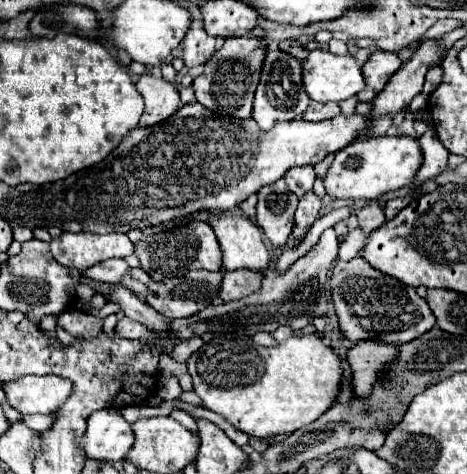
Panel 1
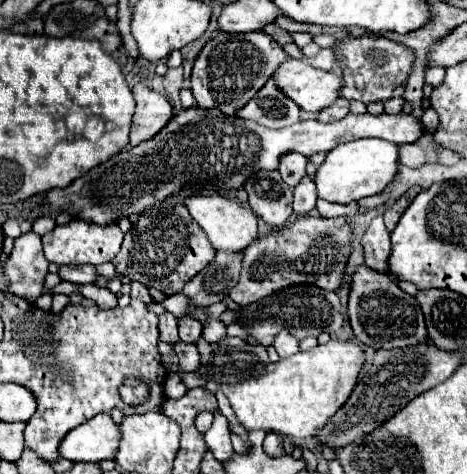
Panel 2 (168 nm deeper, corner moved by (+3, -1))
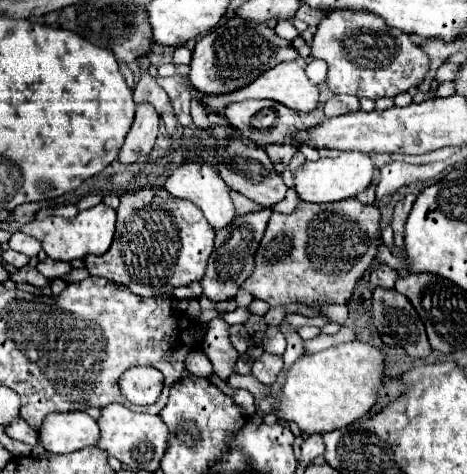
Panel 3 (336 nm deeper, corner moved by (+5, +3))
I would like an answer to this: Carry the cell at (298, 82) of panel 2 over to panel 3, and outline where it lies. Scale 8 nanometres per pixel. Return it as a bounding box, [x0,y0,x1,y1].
[196,60,320,112]

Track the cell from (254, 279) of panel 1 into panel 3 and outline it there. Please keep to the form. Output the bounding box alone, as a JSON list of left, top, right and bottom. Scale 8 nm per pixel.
[242,198,378,306]

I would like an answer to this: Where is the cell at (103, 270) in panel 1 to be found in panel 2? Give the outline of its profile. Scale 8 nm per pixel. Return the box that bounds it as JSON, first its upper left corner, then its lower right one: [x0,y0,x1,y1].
[58,264,98,284]

